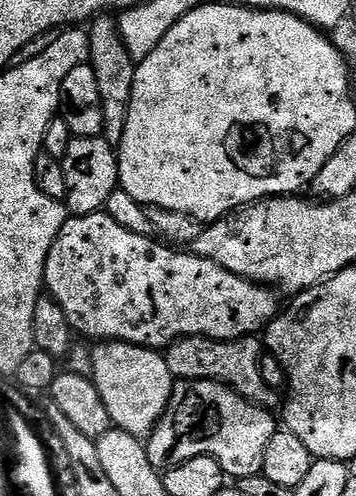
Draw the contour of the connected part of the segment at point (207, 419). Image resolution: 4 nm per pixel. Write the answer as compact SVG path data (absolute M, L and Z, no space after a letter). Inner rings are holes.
M178 380L170 391L170 400L167 401L158 424L145 441L146 457L150 465L159 470L188 462L188 458L207 456L218 463L227 477L256 474L262 467L264 446L268 446L268 438L272 438L276 430L274 416L270 412L273 411L255 404L252 400L246 400L227 384L219 384L216 380Z

